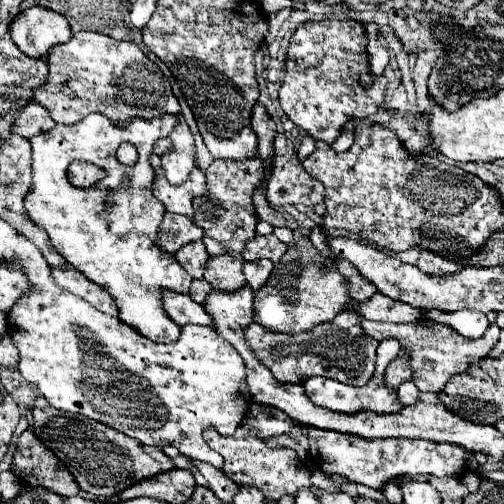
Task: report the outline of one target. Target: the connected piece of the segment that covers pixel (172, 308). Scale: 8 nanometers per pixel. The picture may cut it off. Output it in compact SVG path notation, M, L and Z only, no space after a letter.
M164 291L164 309L168 311L170 319L172 319L176 325L180 325L180 327L190 325L190 323L212 327L210 315L204 311L202 305L194 303L188 295Z

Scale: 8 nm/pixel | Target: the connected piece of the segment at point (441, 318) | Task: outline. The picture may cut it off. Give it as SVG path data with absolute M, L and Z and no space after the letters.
M460 309L454 313L442 313L442 311L426 311L426 317L436 321L436 323L444 323L448 327L452 327L454 331L458 331L460 335L468 337L468 339L478 339L486 333L488 329L488 319L484 313L480 311L468 311L468 309Z

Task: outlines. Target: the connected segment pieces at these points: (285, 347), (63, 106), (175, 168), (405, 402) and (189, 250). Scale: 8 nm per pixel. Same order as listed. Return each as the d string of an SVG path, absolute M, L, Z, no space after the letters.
M342 311L330 323L316 325L302 333L278 333L264 329L260 323L252 323L246 331L246 339L278 383L304 383L304 379L312 375L322 375L346 385L364 385L374 373L378 341L364 335L360 317L356 317L354 311Z
M80 31L68 43L52 49L48 67L48 81L36 89L34 101L38 101L56 123L78 123L88 113L102 113L116 127L126 127L136 117L154 119L164 113L180 113L178 99L160 67L130 41Z
M178 115L178 125L170 135L170 141L174 143L174 151L162 157L162 165L168 181L174 185L180 185L188 179L190 171L196 167L194 137L182 115Z
M404 381L404 383L398 387L398 399L400 399L400 405L402 405L402 407L414 405L414 403L418 401L418 387L416 387L412 381Z
M194 241L184 245L178 253L176 253L176 261L194 277L194 279L202 279L206 263L208 263L210 255L204 247L202 241Z

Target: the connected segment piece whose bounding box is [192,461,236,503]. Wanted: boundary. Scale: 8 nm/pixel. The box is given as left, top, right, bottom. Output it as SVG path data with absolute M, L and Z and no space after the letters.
M192 461L192 465L196 465L198 471L206 477L208 487L218 495L218 499L232 503L232 495L236 493L236 483L232 479L228 479L222 469L216 469L216 467L202 463L202 461Z

